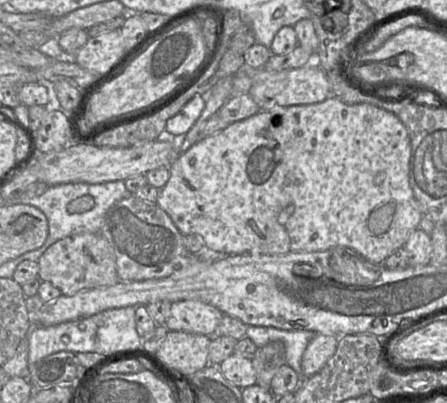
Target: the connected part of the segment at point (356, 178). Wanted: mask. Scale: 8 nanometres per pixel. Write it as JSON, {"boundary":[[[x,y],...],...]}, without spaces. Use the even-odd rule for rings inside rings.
{"boundary":[[[335,96],[308,105],[275,107],[261,110],[224,130],[200,139],[180,154],[169,166],[169,180],[160,189],[157,204],[170,216],[177,229],[185,235],[197,235],[208,250],[229,255],[280,255],[288,252],[319,252],[334,247],[348,247],[375,265],[382,265],[396,250],[403,248],[422,219],[420,206],[410,186],[409,169],[412,146],[408,129],[394,113],[369,103],[346,104]]]}

